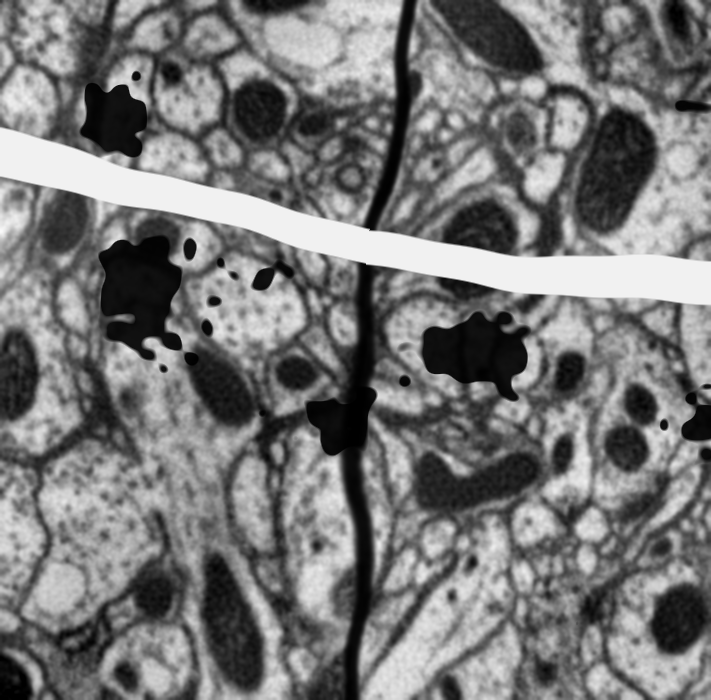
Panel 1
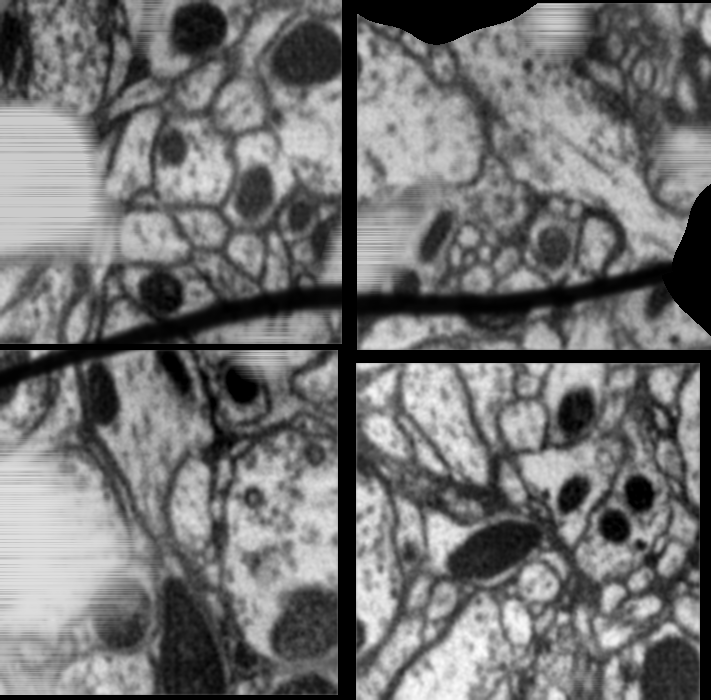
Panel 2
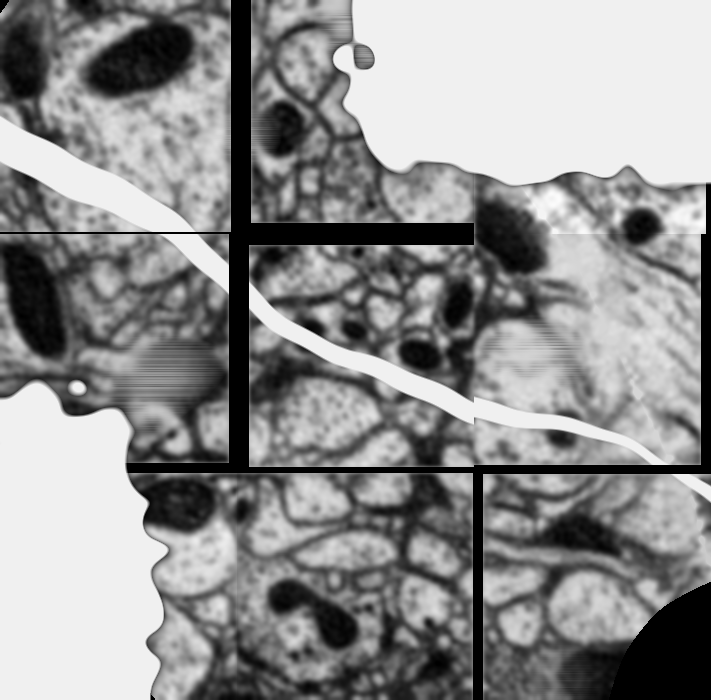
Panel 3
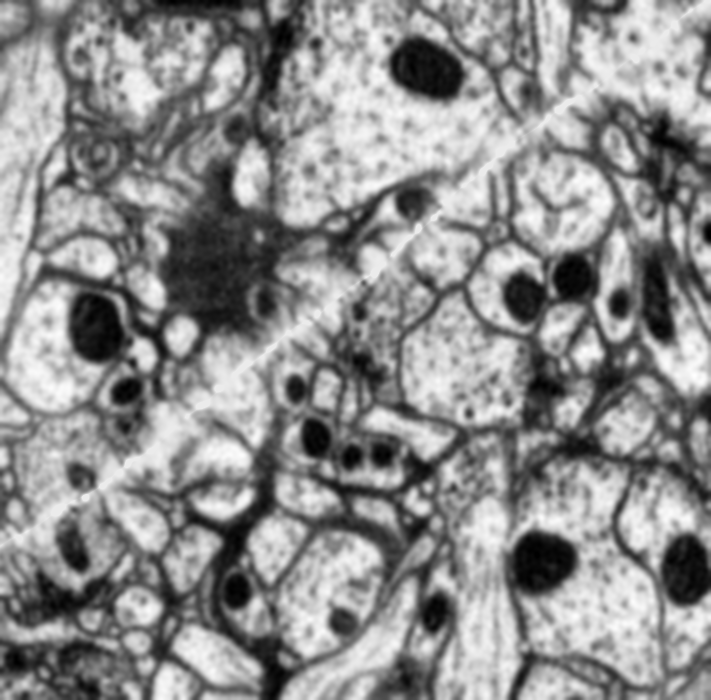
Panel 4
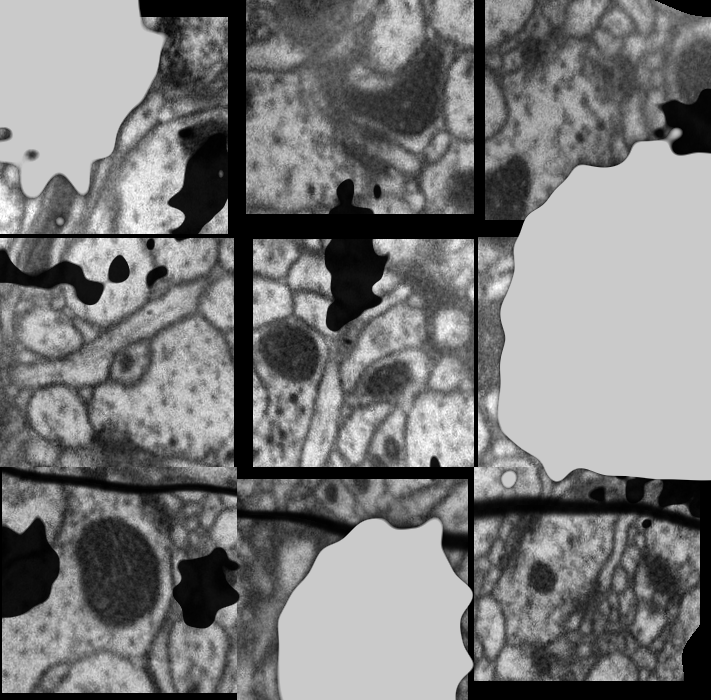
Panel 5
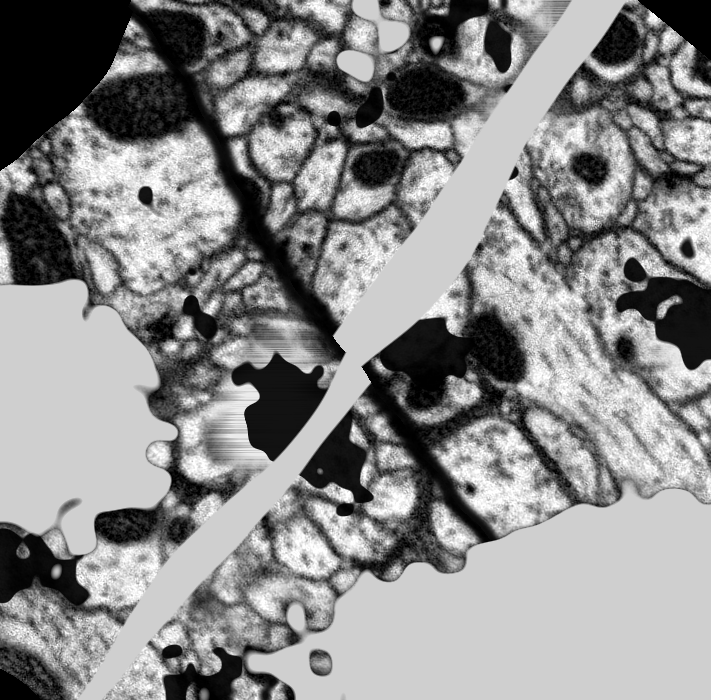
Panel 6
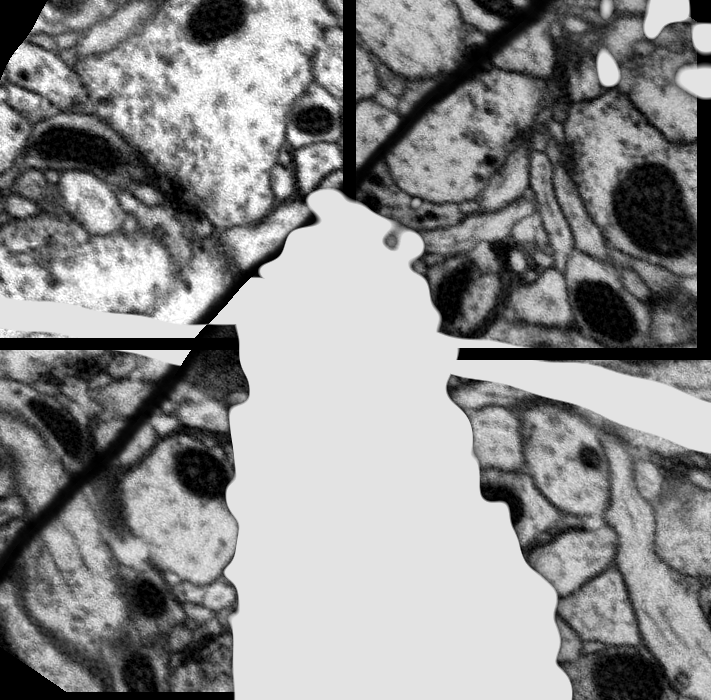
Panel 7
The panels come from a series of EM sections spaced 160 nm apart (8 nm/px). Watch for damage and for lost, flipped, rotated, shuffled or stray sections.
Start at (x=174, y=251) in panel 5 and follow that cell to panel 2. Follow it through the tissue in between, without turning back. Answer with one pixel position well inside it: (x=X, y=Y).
(x=193, y=163)

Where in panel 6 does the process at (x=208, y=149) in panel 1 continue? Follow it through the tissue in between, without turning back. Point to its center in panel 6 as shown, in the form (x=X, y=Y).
(x=280, y=210)

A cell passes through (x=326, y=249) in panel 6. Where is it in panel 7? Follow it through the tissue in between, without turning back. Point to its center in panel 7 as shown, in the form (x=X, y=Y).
(x=439, y=153)

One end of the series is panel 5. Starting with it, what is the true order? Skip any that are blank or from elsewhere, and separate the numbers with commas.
5, 7, 4, 3, 6, 1, 2

